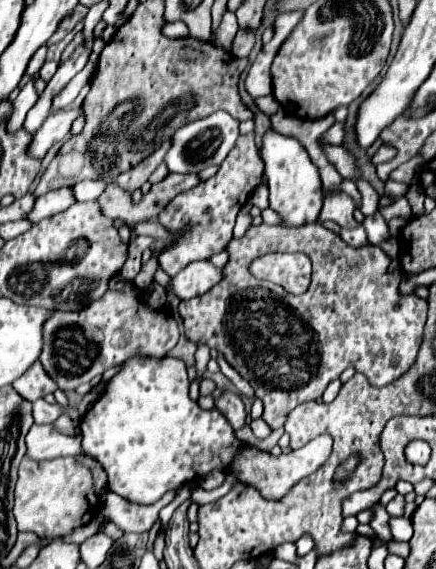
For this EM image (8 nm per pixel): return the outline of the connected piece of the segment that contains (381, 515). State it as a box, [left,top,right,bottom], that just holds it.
[370,502,392,540]

